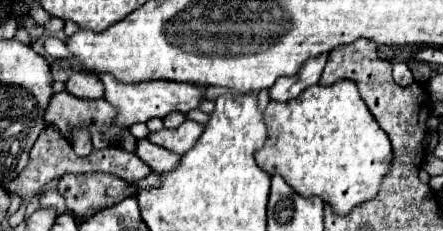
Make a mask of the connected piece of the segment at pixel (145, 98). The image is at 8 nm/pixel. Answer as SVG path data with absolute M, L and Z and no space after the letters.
M99 74L103 86L105 86L105 100L113 104L119 114L117 114L117 126L129 128L131 124L137 122L147 122L151 118L165 118L171 112L181 112L187 114L191 110L197 110L199 104L205 100L205 86L197 84L185 84L185 82L143 82L143 84L123 84L115 80L111 74Z

